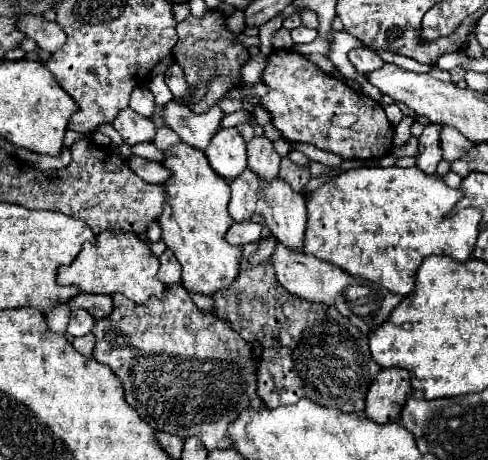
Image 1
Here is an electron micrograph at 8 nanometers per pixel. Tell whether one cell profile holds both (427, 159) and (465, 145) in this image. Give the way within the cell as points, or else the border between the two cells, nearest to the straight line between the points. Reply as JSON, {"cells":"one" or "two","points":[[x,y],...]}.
{"cells":"two","points":[[443,125],[440,134],[440,146],[443,150],[443,159]]}

